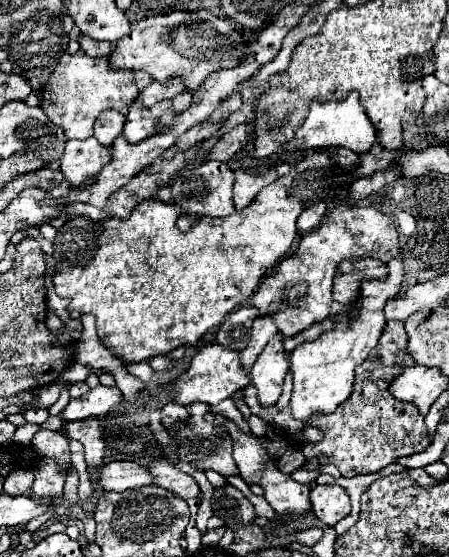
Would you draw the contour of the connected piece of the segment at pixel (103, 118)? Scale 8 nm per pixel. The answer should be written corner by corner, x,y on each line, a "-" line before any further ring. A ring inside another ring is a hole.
110,109
110,111
104,111
104,113
98,117
98,121
94,123
94,137
96,137
102,145
110,147
112,141
122,133
124,121
126,121
126,117
124,117
120,111
112,111
112,109

